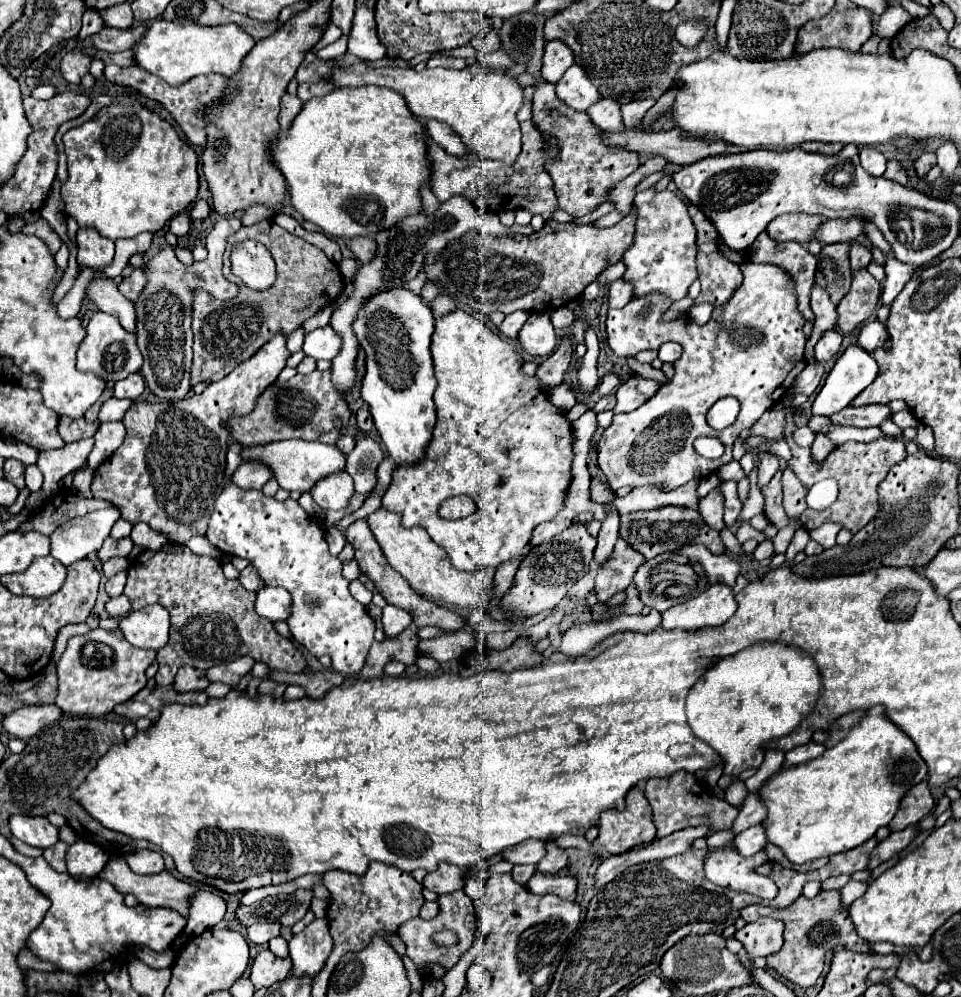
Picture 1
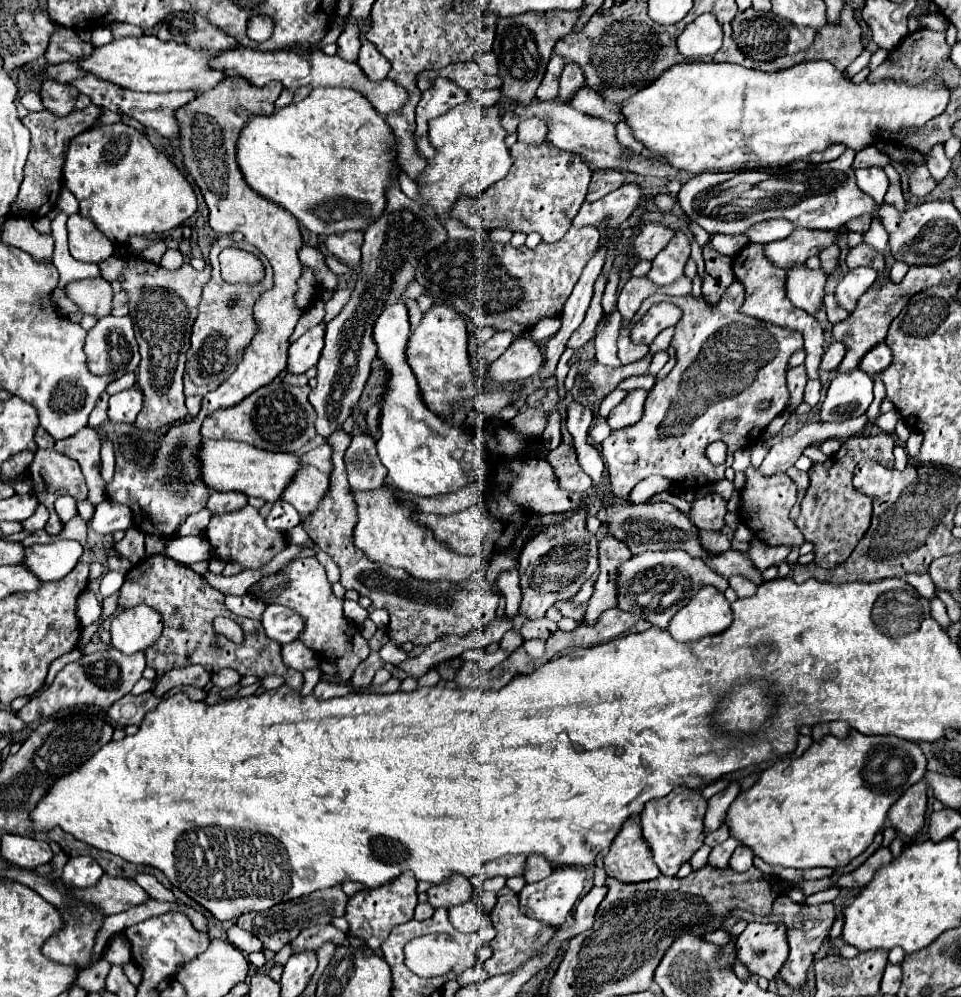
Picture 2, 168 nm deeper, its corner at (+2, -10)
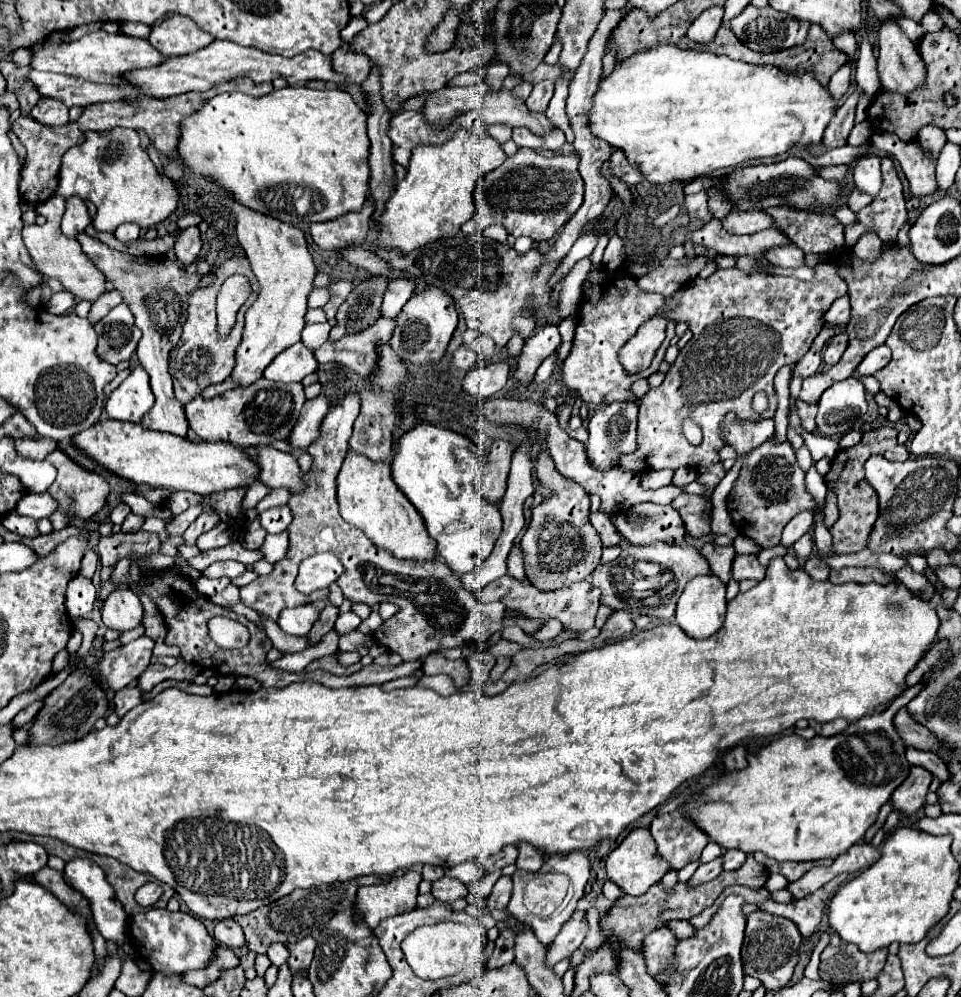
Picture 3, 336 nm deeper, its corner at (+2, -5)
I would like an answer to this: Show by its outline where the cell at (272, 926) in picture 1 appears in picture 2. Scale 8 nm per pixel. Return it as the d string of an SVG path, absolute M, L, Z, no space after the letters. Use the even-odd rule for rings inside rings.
M230 926L230 928L226 930L226 936L228 936L228 942L230 942L232 946L236 946L240 952L250 954L250 952L262 950L262 944L258 942L258 938L254 938L250 932L246 932L246 930L238 928L238 926Z

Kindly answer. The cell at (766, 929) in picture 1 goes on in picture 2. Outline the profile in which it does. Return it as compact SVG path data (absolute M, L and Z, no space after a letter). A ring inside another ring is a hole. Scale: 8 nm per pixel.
M750 922L736 938L736 958L750 974L774 980L788 958L786 926L782 922Z

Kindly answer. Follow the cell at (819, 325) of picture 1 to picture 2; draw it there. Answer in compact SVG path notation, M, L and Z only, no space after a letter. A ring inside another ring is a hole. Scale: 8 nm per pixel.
M798 264L788 268L786 290L788 298L794 306L806 310L808 314L816 314L822 308L826 276L822 270L812 270L806 264Z

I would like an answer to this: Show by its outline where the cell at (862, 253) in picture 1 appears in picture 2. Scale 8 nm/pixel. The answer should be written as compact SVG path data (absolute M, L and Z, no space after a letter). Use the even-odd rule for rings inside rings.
M854 268L850 270L844 280L838 284L838 288L834 290L836 302L850 314L856 308L858 298L874 284L874 280L878 280L880 276L884 276L884 272L874 270L874 268Z

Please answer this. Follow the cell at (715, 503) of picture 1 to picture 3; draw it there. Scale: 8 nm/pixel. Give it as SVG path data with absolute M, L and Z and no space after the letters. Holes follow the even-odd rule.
M706 543L700 553L708 559L710 563L710 569L716 577L720 577L724 583L728 583L732 577L730 577L730 565L732 565L732 559L736 555L734 547L718 547L716 543Z

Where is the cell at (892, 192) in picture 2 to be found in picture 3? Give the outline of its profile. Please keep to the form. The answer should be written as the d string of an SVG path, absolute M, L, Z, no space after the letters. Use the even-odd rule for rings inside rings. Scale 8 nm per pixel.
M886 155L882 157L882 177L884 177L884 187L882 187L880 195L866 209L856 213L854 225L846 227L846 245L848 247L856 245L856 241L868 231L874 231L882 239L882 243L896 243L898 229L906 223L906 205L904 205L904 195L902 195L902 183L898 179L894 163Z

